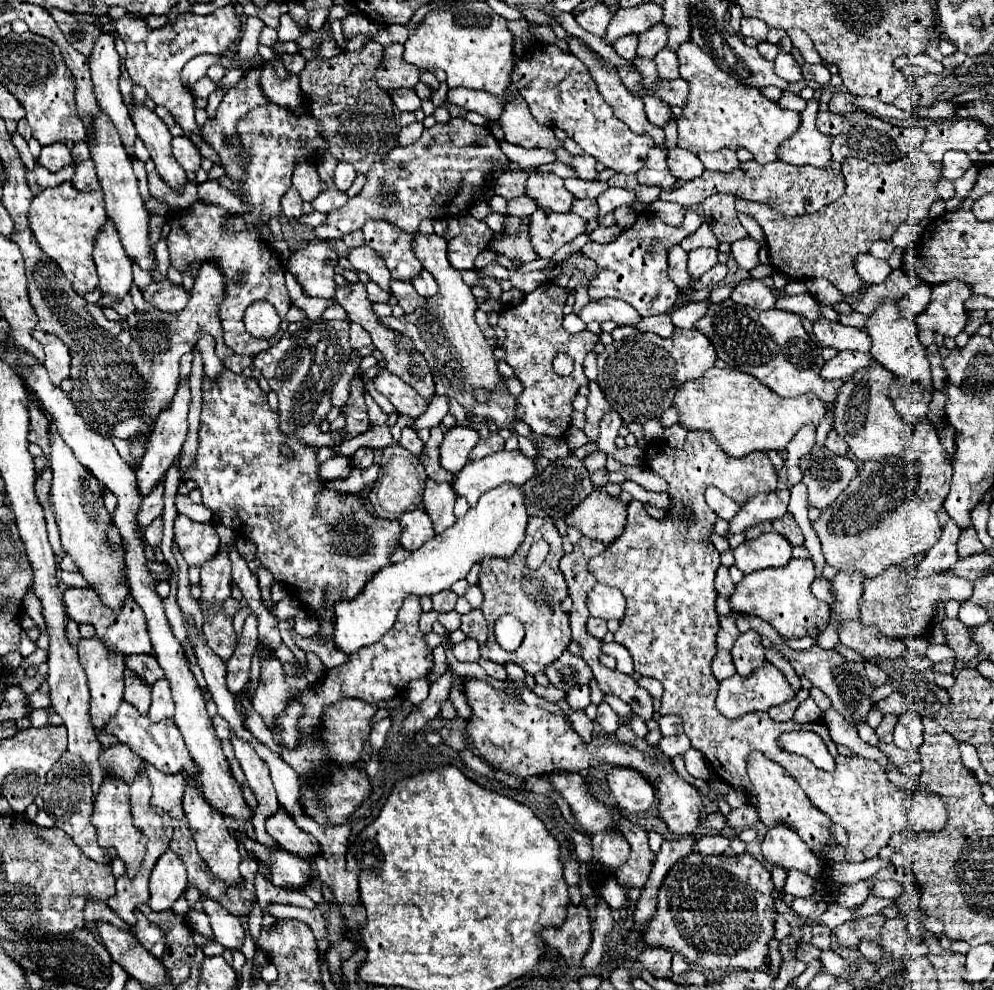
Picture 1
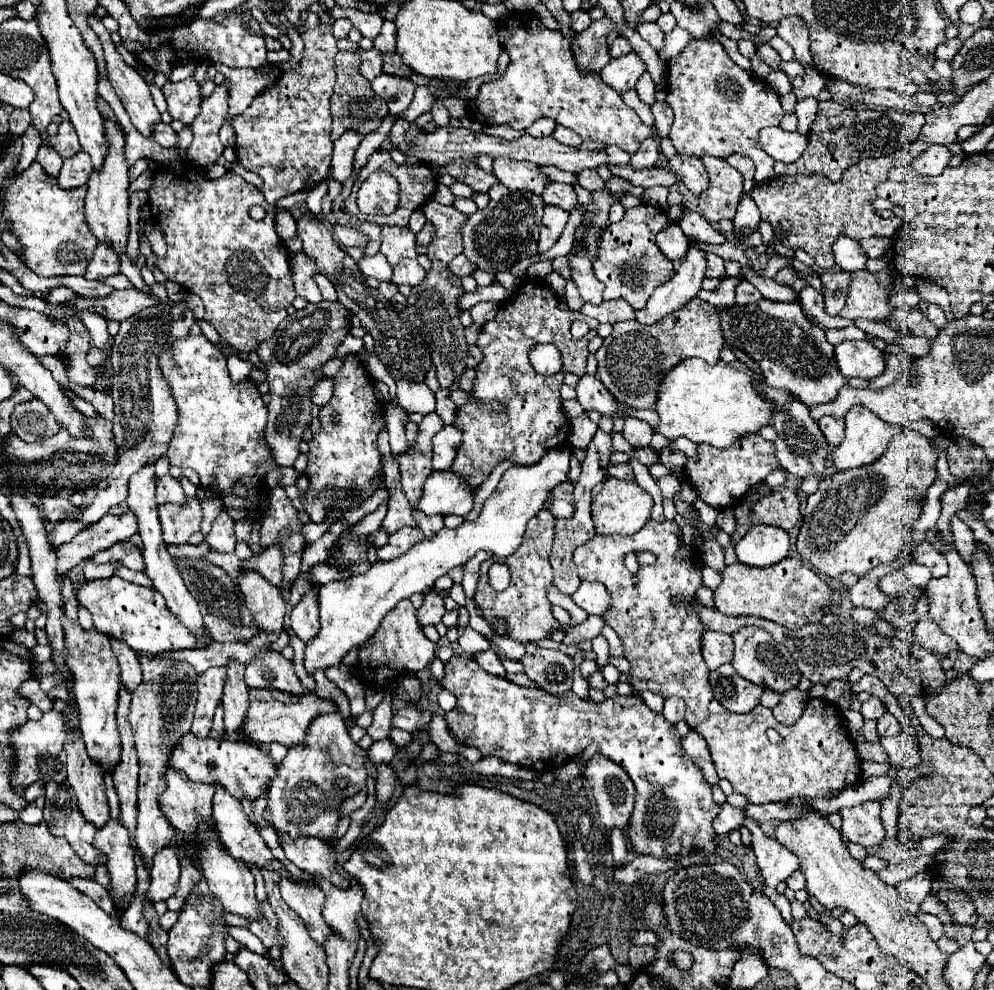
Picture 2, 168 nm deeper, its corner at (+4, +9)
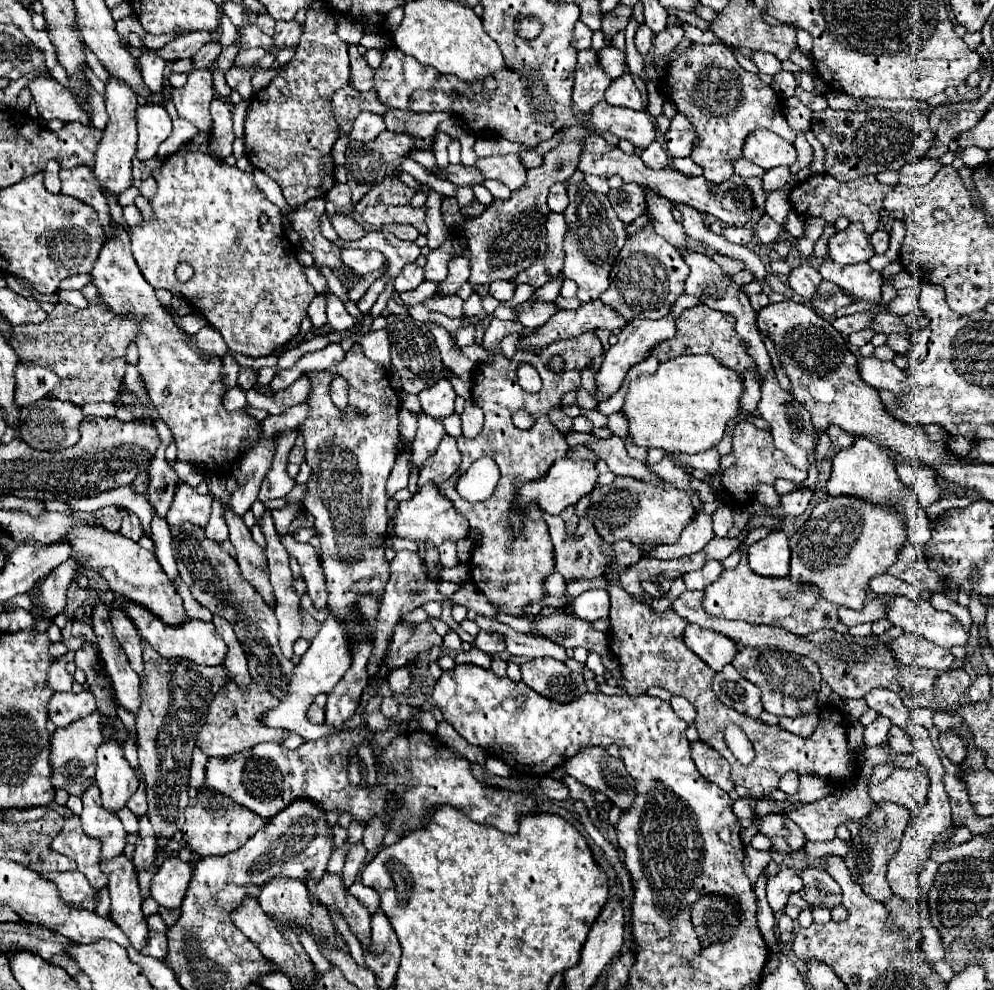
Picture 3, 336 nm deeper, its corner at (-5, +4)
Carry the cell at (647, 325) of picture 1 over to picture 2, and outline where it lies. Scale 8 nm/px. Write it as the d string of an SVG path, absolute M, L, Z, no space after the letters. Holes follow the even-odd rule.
M603 301L601 305L591 305L591 303L585 303L583 309L581 309L583 315L587 317L595 318L600 324L610 323L615 325L619 321L627 321L627 319L633 319L633 313L635 309L627 303L627 301Z

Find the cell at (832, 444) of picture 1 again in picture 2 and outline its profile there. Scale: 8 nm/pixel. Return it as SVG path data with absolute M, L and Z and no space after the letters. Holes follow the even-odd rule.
M821 417L819 419L819 429L825 435L825 439L829 441L829 445L837 447L843 441L843 419Z

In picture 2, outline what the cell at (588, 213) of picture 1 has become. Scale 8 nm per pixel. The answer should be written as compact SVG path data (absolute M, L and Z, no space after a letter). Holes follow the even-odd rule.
M551 183L543 191L543 201L549 203L549 205L557 205L557 207L561 207L565 211L571 211L577 205L577 195L575 195L575 189L571 185Z

